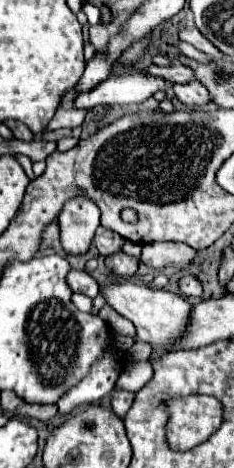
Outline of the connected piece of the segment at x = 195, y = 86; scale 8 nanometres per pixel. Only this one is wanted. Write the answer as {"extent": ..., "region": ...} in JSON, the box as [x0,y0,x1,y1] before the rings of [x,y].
{"extent":[173,81,211,107],"region":[[[191,81],[185,85],[173,85],[175,97],[185,103],[187,107],[205,107],[211,101],[211,95],[207,93],[207,87],[201,85],[199,81]]]}

